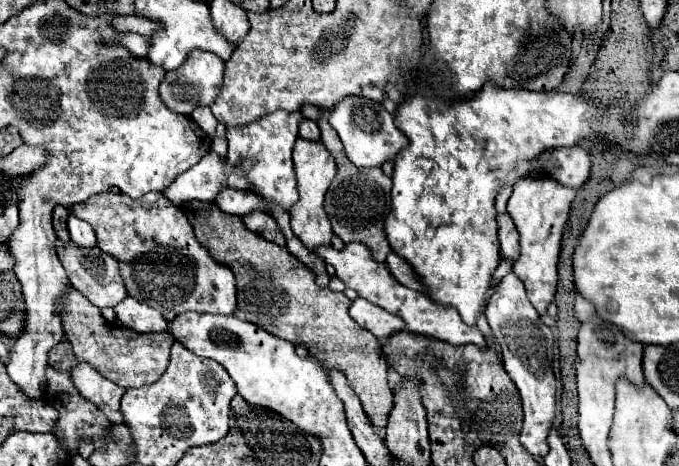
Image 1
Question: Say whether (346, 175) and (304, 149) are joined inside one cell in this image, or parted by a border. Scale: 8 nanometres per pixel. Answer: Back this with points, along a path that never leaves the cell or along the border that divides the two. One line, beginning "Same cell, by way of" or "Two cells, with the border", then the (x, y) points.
Two cells, with the border (320, 140), (331, 152), (337, 164), (337, 174), (333, 181), (331, 181), (324, 196), (324, 210), (334, 233)

